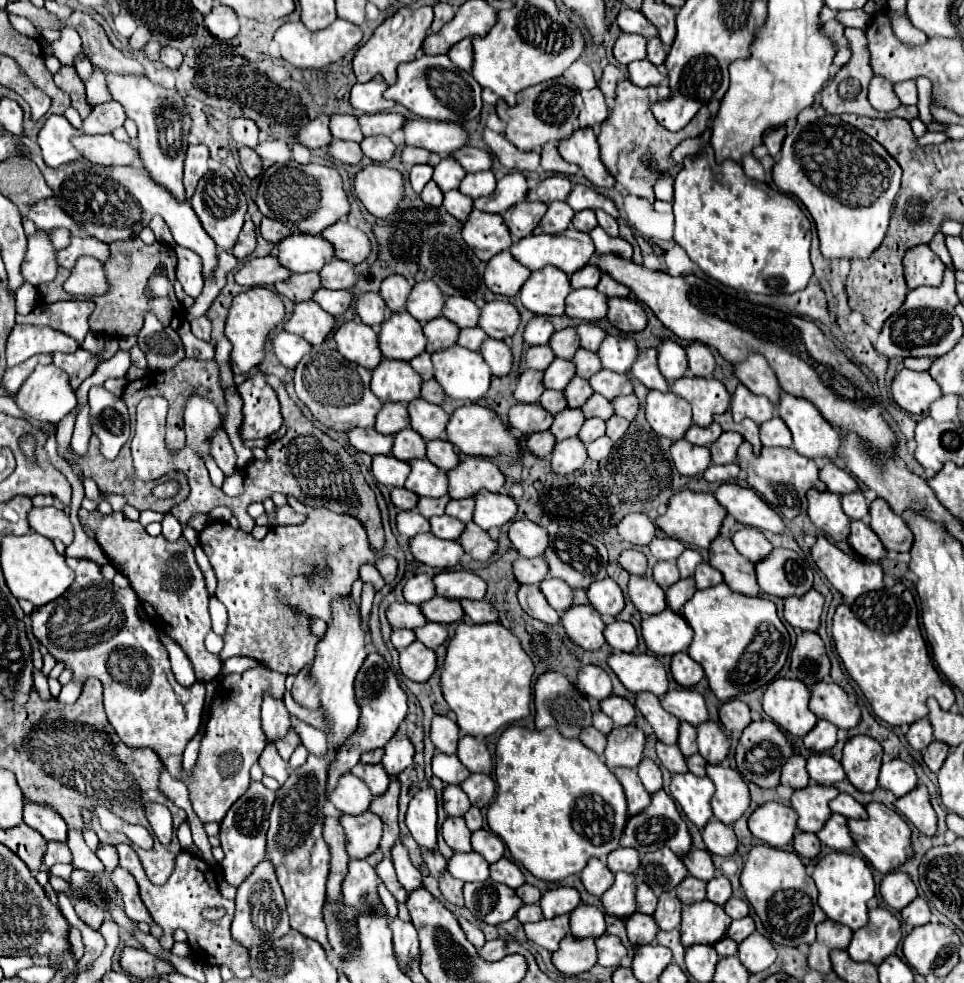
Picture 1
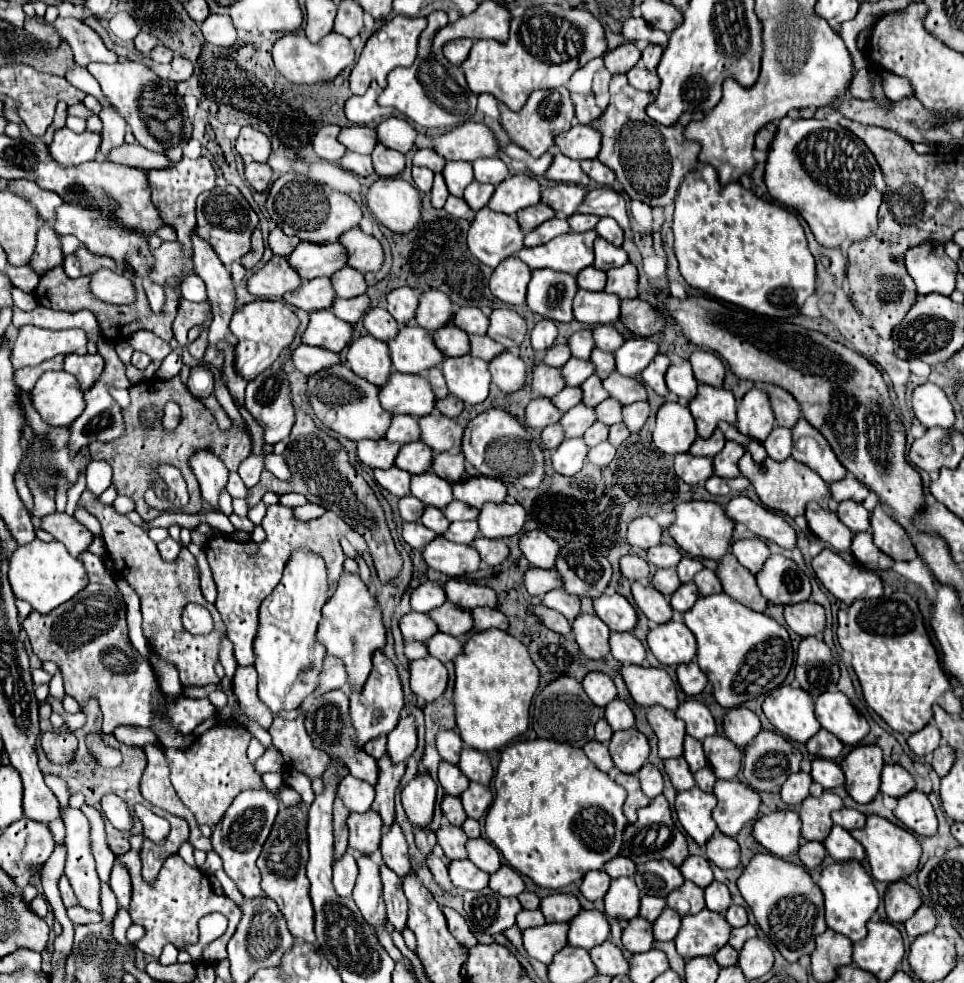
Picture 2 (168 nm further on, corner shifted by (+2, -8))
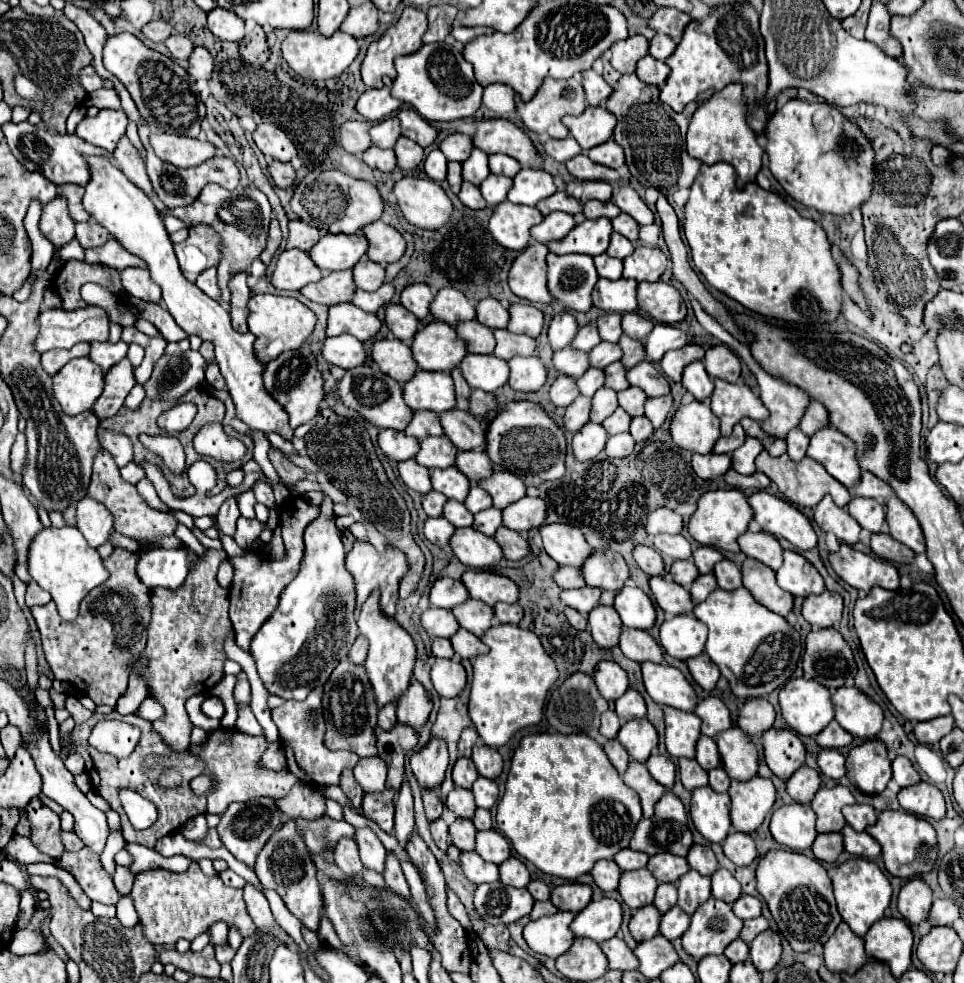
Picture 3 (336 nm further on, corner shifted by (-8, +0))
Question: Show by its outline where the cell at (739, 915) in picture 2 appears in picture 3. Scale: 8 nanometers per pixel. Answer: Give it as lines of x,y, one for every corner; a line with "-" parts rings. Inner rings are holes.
740,896
734,904
732,904
734,914
740,920
748,920
748,918
758,918
760,916
760,900
754,896

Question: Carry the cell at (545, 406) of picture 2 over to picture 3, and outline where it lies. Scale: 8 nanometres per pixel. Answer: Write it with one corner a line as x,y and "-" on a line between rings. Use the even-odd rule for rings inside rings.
558,376
556,382
550,386
550,402
556,408
566,408
570,406
576,398
578,398
578,388
576,388
576,380
568,378
568,376

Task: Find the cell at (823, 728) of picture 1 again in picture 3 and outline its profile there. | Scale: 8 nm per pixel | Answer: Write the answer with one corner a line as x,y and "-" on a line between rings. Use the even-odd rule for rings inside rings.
832,720
818,736
816,736
816,742
820,748
842,748
842,746
848,746
852,742
852,734
846,732
836,720

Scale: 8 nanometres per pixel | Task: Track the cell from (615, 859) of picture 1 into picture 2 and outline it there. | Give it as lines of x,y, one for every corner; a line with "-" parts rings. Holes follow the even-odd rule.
616,856
614,860
610,860
604,870
608,872
610,878
620,878
620,876
634,876
636,872
636,864
630,860
630,858
624,858
624,856

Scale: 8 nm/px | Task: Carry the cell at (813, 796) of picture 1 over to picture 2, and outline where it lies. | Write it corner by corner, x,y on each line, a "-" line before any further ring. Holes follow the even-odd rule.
822,792
822,796
818,796
818,798
808,796
802,802
802,810
800,810
802,838
824,842
832,828
830,814
840,808
842,808
842,800
834,792

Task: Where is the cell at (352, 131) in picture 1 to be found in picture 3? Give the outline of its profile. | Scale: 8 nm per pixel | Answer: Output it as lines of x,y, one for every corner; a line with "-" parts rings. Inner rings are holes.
386,118
370,126
372,144
378,148
394,148
398,136
400,136
400,124
396,118

